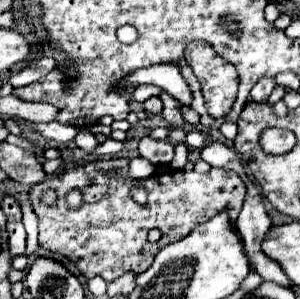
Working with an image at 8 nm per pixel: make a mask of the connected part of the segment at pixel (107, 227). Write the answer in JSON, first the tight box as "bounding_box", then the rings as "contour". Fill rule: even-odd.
{"bounding_box":[30,158,246,282],"contour":[[[124,158],[98,160],[88,164],[88,172],[62,172],[30,190],[30,202],[40,220],[40,244],[76,262],[86,278],[102,276],[106,282],[112,282],[128,270],[136,274],[148,270],[160,248],[180,240],[180,236],[186,236],[198,224],[214,218],[220,210],[230,208],[230,220],[234,224],[246,194],[246,186],[236,172],[164,172],[140,182],[148,192],[148,204],[140,206],[130,196],[134,184],[126,172],[128,162]],[[70,188],[78,188],[84,194],[84,204],[76,212],[70,212],[64,202]],[[46,190],[54,190],[58,194],[54,206],[42,204],[40,196]],[[150,228],[158,228],[162,232],[162,238],[156,244],[146,240]]]}

